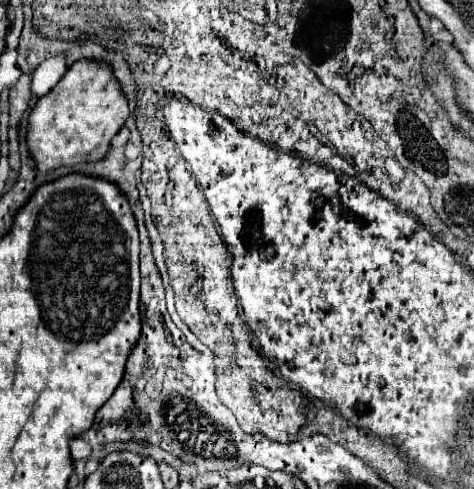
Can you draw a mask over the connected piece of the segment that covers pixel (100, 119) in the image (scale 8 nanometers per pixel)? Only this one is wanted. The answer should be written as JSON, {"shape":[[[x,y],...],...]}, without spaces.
{"shape":[[[76,61],[58,85],[38,99],[28,119],[26,145],[40,173],[70,167],[76,163],[96,163],[104,159],[110,139],[128,121],[128,101],[120,93],[112,69],[96,61]]]}

